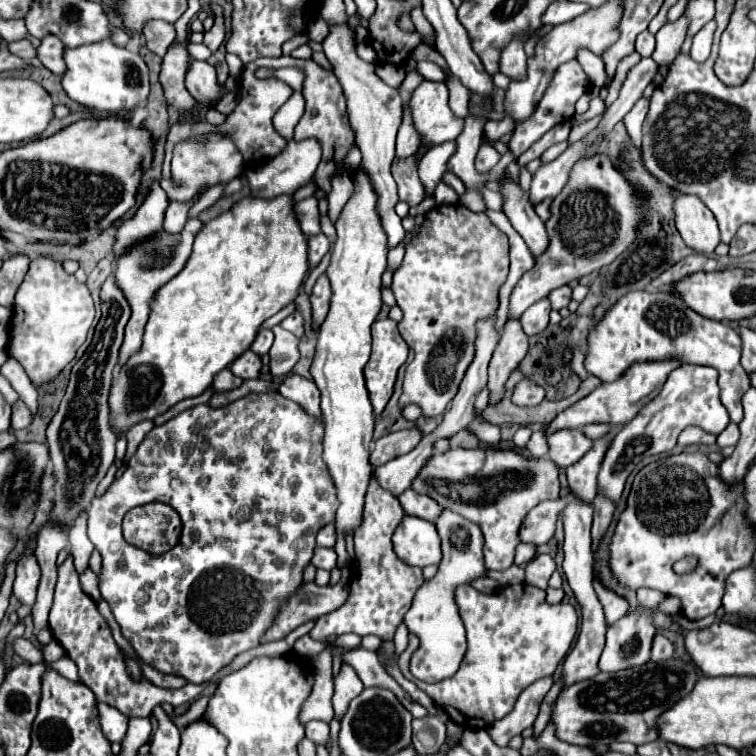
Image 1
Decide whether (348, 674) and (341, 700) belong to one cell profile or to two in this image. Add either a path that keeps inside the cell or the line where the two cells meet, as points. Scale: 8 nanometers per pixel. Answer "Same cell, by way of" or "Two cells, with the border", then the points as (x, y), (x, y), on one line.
Same cell, by way of (345, 687)

